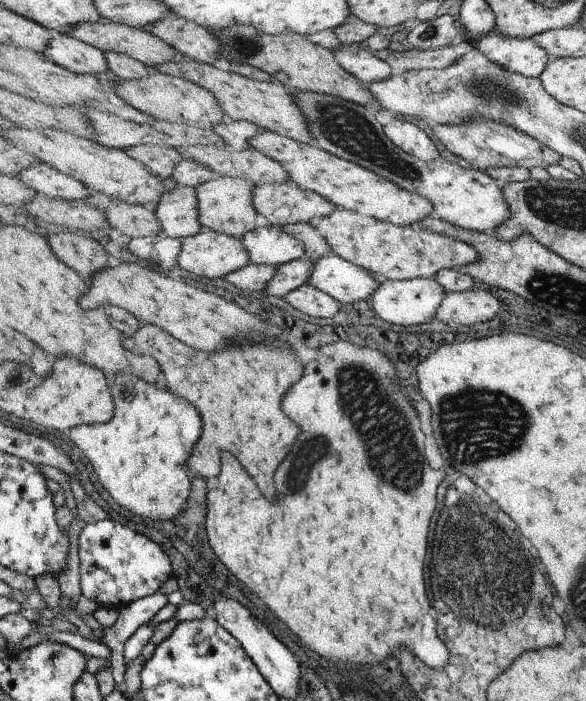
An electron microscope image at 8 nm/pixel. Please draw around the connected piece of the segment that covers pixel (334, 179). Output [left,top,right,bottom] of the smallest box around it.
[249,130,435,226]

